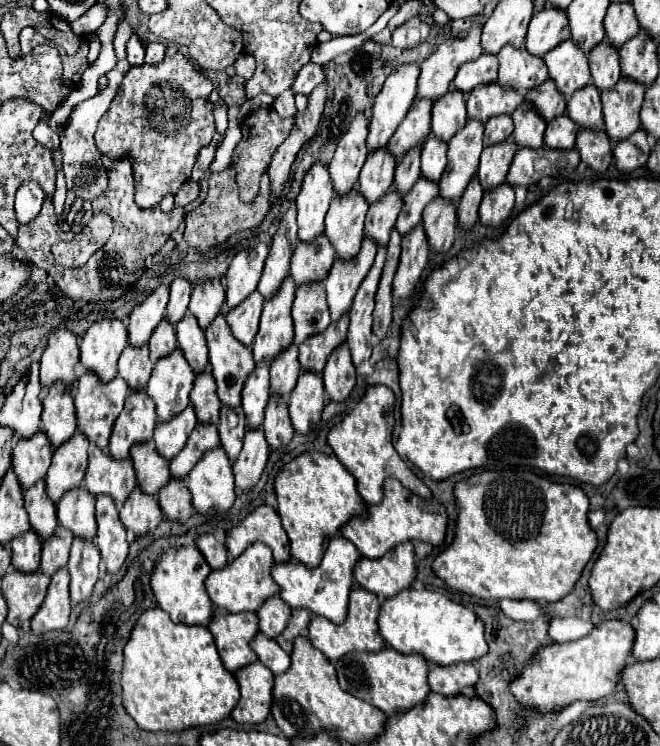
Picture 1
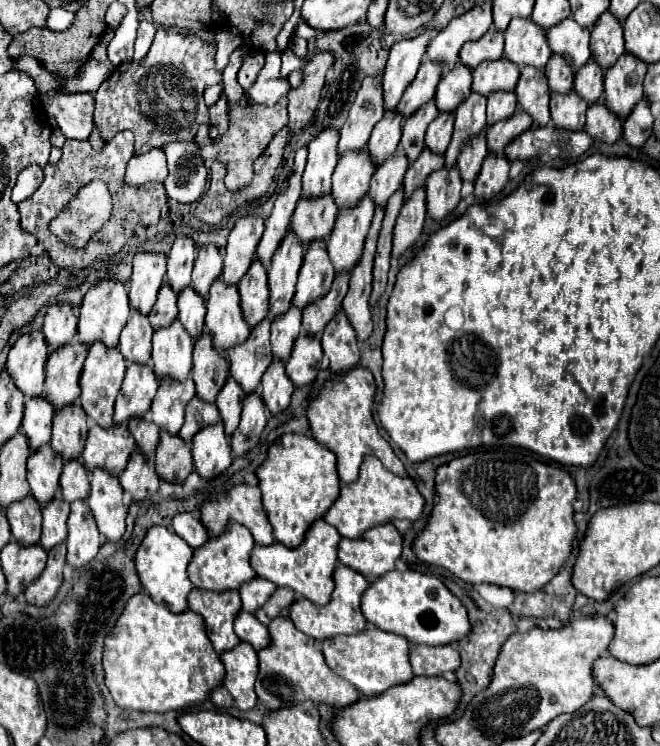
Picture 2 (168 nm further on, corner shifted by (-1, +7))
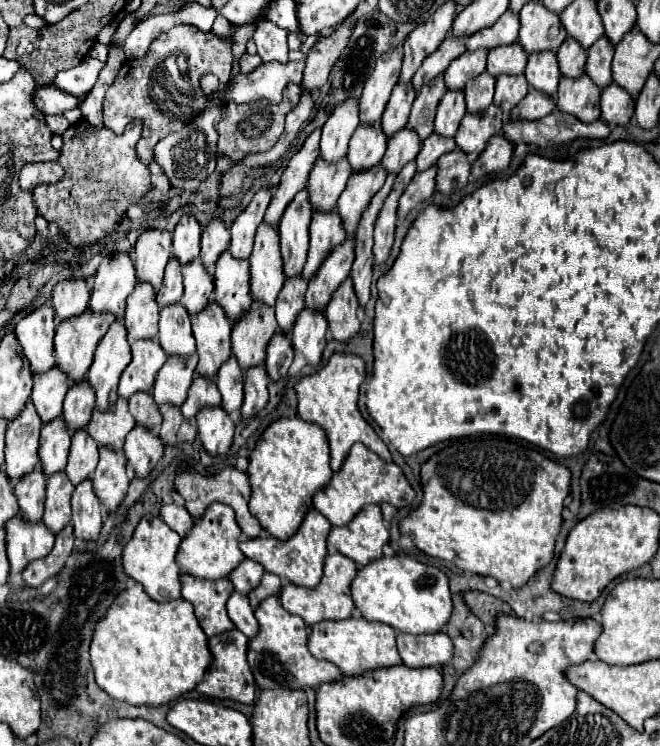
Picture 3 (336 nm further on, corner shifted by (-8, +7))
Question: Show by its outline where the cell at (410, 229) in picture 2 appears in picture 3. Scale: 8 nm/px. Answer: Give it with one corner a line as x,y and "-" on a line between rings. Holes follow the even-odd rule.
431,166
431,168
423,170
423,172
417,172
413,176
413,180
405,188
403,196
399,198
397,214
399,214
401,220
409,214
409,210
413,210
417,204
425,202
433,194
433,190
435,190
435,174
437,174
437,168

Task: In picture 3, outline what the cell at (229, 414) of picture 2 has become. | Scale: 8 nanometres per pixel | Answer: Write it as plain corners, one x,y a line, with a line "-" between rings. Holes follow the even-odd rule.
231,354
231,360
227,360
227,364
223,364
217,372
217,388
223,396
223,410
225,412
235,412
241,408
243,404
243,370
239,368
239,362
235,360
235,356

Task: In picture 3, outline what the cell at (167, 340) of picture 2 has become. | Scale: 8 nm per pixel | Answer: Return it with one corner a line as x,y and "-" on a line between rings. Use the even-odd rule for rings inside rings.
171,304
171,308
161,308
157,338
167,354
189,356
195,352
191,318
183,304

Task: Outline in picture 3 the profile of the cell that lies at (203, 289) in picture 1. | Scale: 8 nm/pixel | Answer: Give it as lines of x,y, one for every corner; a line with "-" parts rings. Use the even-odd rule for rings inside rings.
213,218
201,230
201,254
199,260
211,268
215,266
219,254
229,246
229,228
223,224
221,218

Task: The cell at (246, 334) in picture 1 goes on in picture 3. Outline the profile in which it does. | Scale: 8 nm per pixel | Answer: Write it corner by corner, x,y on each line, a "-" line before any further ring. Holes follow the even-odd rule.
263,222
257,228
255,246
249,256
249,262
251,262
251,296
273,306
285,282
279,232
273,224

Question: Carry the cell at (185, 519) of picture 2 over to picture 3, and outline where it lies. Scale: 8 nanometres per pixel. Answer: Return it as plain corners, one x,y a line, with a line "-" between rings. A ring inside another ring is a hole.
165,504
165,506
161,506
159,516
161,516
179,536
185,536
185,534
189,532
189,528
193,526
191,514
189,514
183,506
177,506
177,504

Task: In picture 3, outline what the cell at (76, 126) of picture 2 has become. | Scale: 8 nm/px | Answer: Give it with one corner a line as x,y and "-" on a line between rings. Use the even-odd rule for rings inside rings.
37,86
33,104
43,114
63,114
65,110
79,106
79,100
67,92
59,92
59,88
55,86

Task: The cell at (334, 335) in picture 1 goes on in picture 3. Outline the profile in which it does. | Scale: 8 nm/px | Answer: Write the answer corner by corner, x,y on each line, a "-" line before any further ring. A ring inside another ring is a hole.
345,238
345,242
339,244
339,248
331,250
327,260
323,260
323,264
319,266
319,272
315,272
315,276
311,278
305,294
307,308
325,310
335,288
349,276
353,260
355,260
353,240

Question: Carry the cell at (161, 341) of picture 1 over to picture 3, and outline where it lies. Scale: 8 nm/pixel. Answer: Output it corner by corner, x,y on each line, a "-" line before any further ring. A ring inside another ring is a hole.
171,258
167,262
165,268
165,278
163,284
157,292
157,304
159,306
167,306
167,304
175,304
179,302
183,296
183,278
181,278
181,266
175,258

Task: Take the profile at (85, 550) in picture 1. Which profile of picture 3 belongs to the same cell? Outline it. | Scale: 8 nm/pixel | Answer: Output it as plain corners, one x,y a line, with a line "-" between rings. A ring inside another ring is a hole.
83,480
83,484
75,486
75,492
71,496
71,508
75,536
83,540
95,540
101,530
101,504
93,492
91,480

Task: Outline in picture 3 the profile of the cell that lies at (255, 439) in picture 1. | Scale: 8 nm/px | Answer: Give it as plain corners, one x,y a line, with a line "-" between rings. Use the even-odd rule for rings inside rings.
251,368
251,372
245,372
245,400
241,406
241,416
249,420
255,416
259,410
265,408
269,394
267,394
267,384
269,376
265,368

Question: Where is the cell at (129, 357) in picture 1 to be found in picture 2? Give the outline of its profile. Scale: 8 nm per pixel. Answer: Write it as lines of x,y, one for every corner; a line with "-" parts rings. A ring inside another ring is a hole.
134,312
128,318
128,324
124,326
120,334
120,346
124,360
128,364
148,364
150,362
150,348
152,348
152,326
146,316

